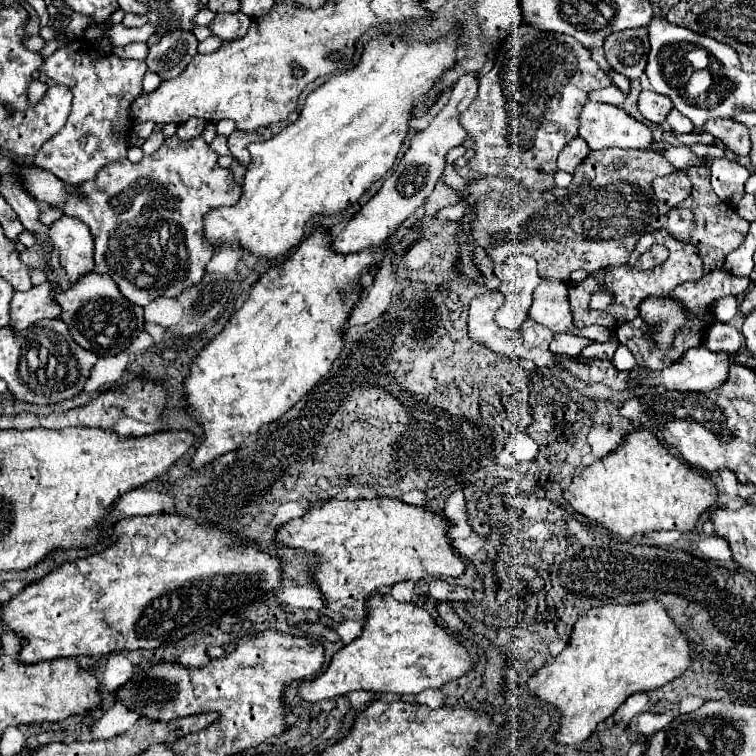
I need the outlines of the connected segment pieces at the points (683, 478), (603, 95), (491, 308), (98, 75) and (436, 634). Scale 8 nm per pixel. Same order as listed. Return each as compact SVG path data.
M636 430L624 438L624 442L602 460L590 464L586 470L572 478L572 484L564 490L564 498L570 506L586 518L604 524L620 538L632 538L634 534L646 534L652 530L694 530L698 518L718 500L718 488L712 478L704 478L700 472L678 460L664 448L658 438L648 430Z
M608 86L608 88L602 88L602 90L592 90L588 92L588 98L592 102L604 102L604 104L622 104L624 100L624 92L620 92L616 86Z
M494 290L494 292L484 292L480 296L476 296L472 302L470 302L470 316L468 316L468 336L470 340L474 340L476 344L492 350L494 354L500 354L500 356L506 356L506 358L514 358L514 360L522 360L522 358L528 358L528 360L534 360L534 364L538 368L544 368L544 366L554 366L558 364L556 362L556 356L548 350L554 334L536 321L528 318L523 324L520 330L512 332L512 330L506 330L506 328L500 328L494 320L494 314L496 310L502 306L504 302L504 294Z
M72 40L68 46L48 56L42 64L42 74L68 86L74 100L64 130L60 130L50 142L44 142L32 162L50 170L66 184L82 184L92 180L102 166L127 158L128 134L132 128L128 108L134 98L142 94L144 72L146 62L122 60L114 54L104 54L104 60L92 58L92 44L86 40Z
M376 594L370 598L368 608L364 634L340 648L322 676L300 686L304 700L318 702L344 696L352 690L420 694L428 688L440 688L458 680L474 668L468 650L438 626L424 608L412 602L398 602L390 594Z

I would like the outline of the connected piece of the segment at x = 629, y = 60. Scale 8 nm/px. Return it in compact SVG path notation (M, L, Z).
M630 28L610 34L604 40L604 52L608 64L614 66L616 72L624 74L628 80L640 78L650 52L646 28Z

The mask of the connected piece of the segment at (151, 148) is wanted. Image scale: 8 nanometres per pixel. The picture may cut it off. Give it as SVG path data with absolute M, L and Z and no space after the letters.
M162 132L152 133L146 142L144 142L144 146L142 146L144 154L152 154L152 152L156 152L156 150L160 148L160 144L163 144L164 140L165 137Z

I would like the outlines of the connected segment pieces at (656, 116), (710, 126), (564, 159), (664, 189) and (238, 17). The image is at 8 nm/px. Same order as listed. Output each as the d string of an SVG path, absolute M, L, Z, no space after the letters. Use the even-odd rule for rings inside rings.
M642 90L640 100L638 100L638 108L640 108L640 114L648 122L662 126L666 122L668 112L672 110L672 102L670 102L670 98L662 96L662 94L654 94L650 90Z
M730 118L711 119L706 122L706 132L714 138L722 140L722 144L738 156L748 156L750 152L750 136L748 128Z
M574 138L560 152L560 156L558 156L558 168L566 170L566 172L572 172L588 156L588 152L590 150L588 150L586 142L582 142L582 138Z
M678 170L674 174L668 176L660 176L654 180L654 192L656 192L656 206L660 214L666 214L668 210L672 210L674 206L678 206L682 200L686 200L692 192L692 184L688 180L688 176Z
M242 12L234 14L216 14L216 18L208 24L214 36L218 36L222 42L232 42L242 38L248 32L250 18Z

